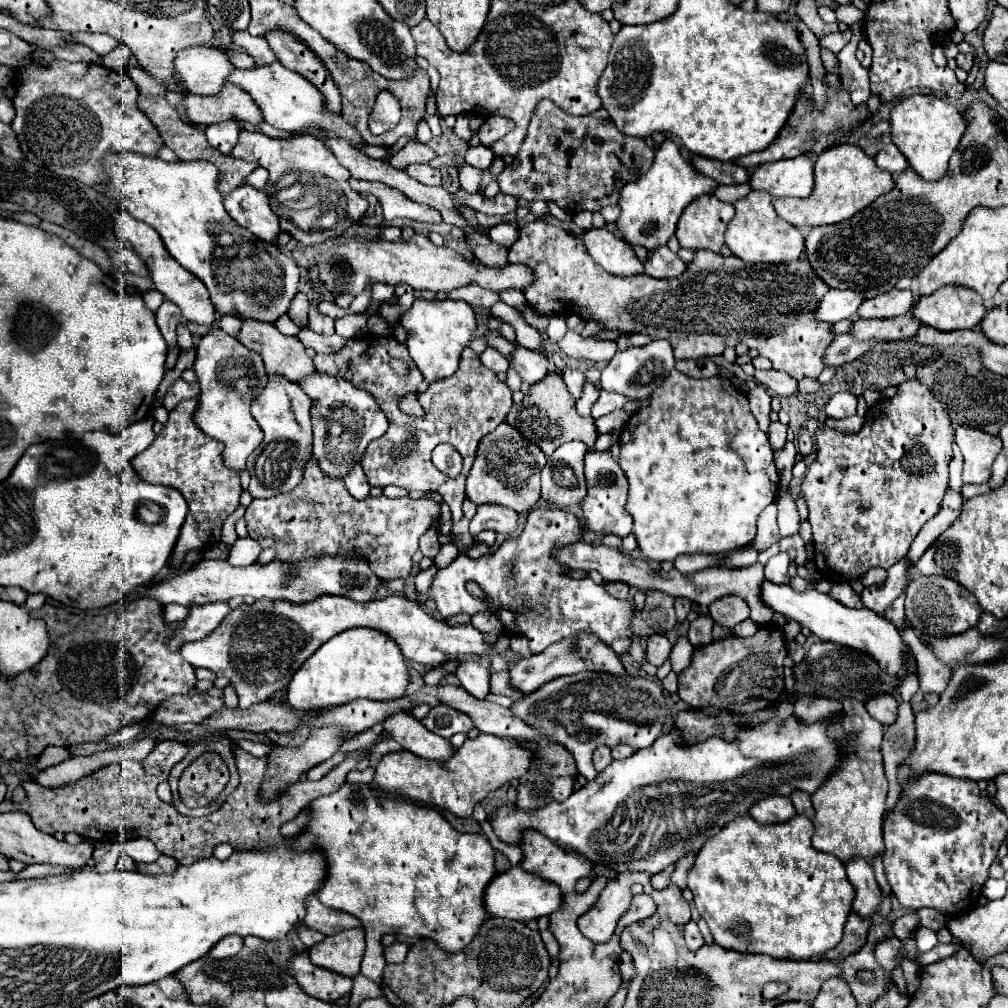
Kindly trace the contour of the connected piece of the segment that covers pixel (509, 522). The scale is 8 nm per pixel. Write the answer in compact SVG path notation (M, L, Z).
M479 506L475 518L469 524L469 532L475 536L483 530L493 530L503 536L517 536L519 532L519 516L517 512L511 512L511 508L499 508L499 506Z

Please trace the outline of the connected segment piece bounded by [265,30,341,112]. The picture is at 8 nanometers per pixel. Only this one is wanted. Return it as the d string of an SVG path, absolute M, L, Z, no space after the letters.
M271 30L265 38L271 48L275 48L275 56L279 56L279 62L285 68L307 76L307 80L311 80L323 92L323 96L327 96L327 108L331 108L331 112L341 110L339 88L335 86L323 60L303 40L287 30Z

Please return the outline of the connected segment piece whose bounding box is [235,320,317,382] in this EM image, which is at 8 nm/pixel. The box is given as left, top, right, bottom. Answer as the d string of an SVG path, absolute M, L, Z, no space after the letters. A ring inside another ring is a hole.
M247 320L241 324L241 330L239 334L235 336L243 346L259 352L263 356L263 362L265 362L265 368L267 368L267 374L269 376L285 376L289 378L291 382L299 382L301 378L305 376L311 376L317 372L313 360L307 356L305 352L305 346L297 340L297 336L285 336L281 334L273 324L267 324L267 322L253 322L253 320Z

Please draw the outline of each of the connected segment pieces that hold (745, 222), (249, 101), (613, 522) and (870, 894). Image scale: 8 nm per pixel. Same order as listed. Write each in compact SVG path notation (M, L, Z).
M751 190L745 198L733 202L735 216L727 226L725 242L745 262L771 262L771 264L787 264L797 260L805 252L805 238L801 230L777 216L773 210L773 196L763 190Z
M225 84L219 94L185 96L185 114L191 124L215 124L223 120L237 120L259 126L263 122L263 114L257 108L255 100L235 84Z
M587 452L585 454L585 478L589 484L587 496L581 504L585 526L591 532L597 534L615 534L619 538L625 538L631 532L633 518L625 510L625 500L627 500L627 478L619 464L613 460L611 452Z
M855 858L849 864L845 864L845 870L857 892L853 900L853 912L865 920L871 920L883 900L883 892L875 880L873 868L865 860Z

